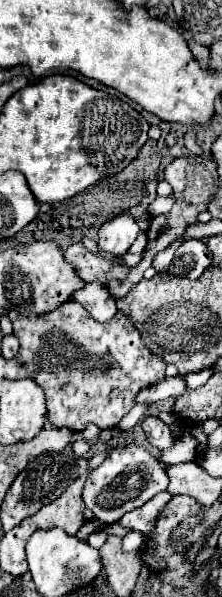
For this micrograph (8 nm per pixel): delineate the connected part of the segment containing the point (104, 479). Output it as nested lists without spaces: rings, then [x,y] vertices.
[[[127,445],[127,447],[115,447],[105,461],[87,477],[83,487],[83,501],[85,507],[93,511],[97,519],[103,519],[105,523],[115,523],[125,513],[143,507],[149,499],[153,499],[157,493],[167,489],[167,471],[163,469],[163,463],[153,457],[145,447],[139,445]]]

